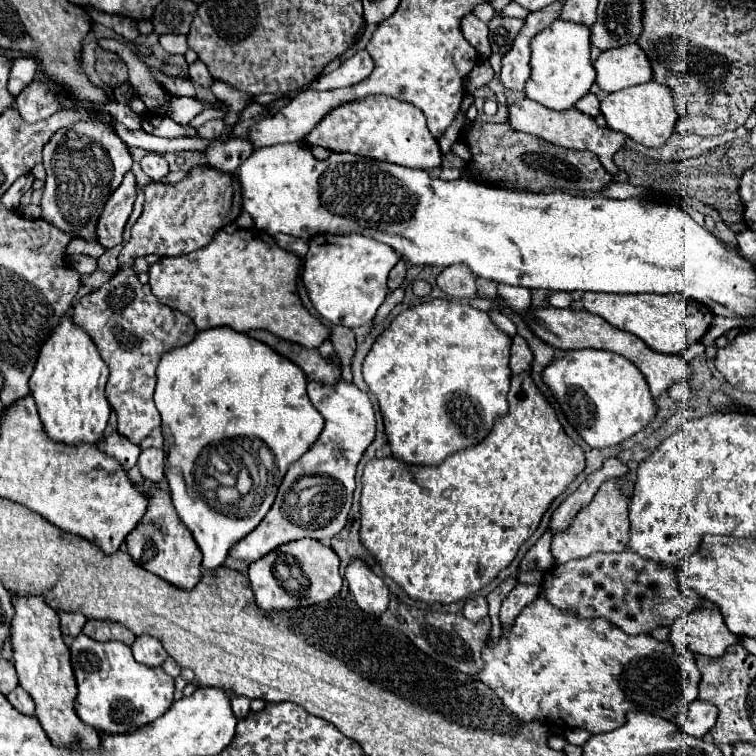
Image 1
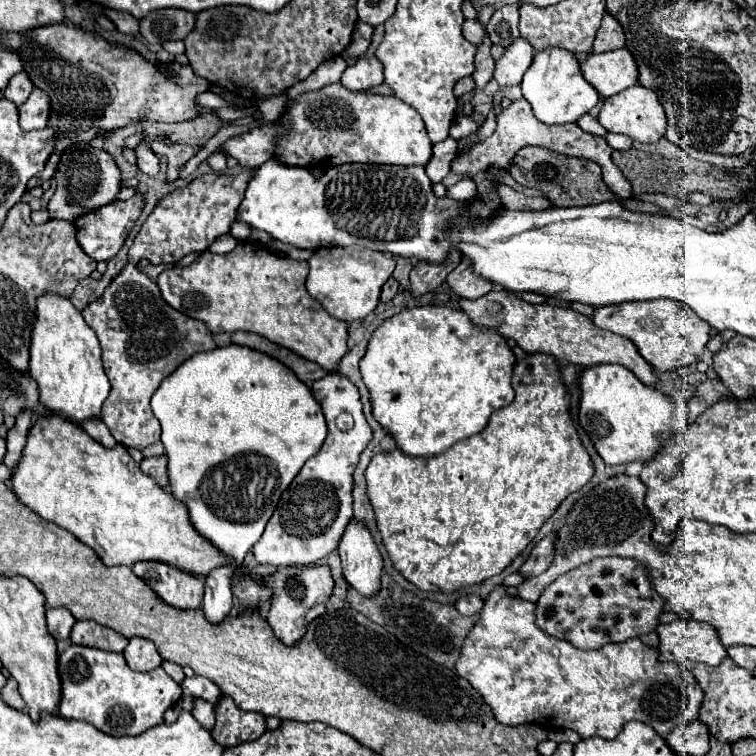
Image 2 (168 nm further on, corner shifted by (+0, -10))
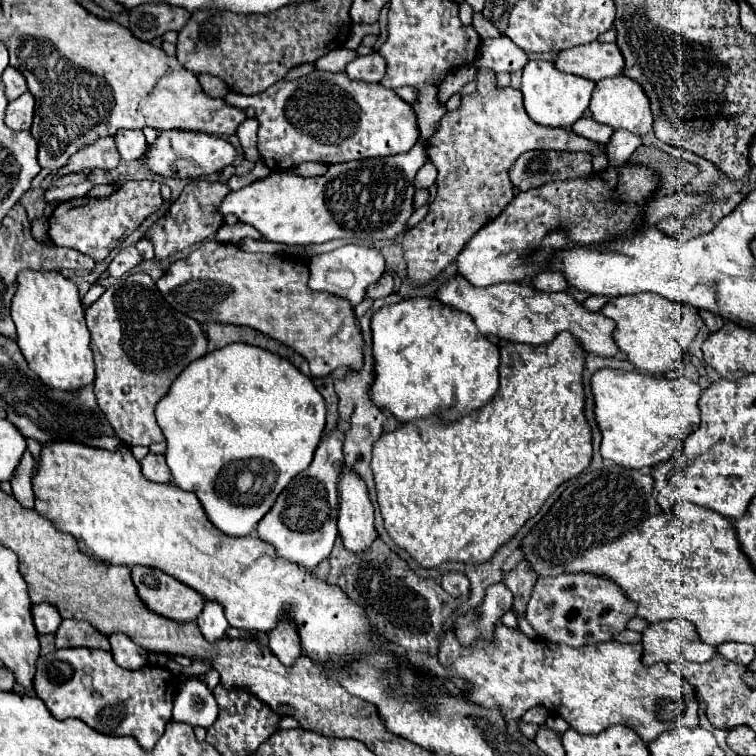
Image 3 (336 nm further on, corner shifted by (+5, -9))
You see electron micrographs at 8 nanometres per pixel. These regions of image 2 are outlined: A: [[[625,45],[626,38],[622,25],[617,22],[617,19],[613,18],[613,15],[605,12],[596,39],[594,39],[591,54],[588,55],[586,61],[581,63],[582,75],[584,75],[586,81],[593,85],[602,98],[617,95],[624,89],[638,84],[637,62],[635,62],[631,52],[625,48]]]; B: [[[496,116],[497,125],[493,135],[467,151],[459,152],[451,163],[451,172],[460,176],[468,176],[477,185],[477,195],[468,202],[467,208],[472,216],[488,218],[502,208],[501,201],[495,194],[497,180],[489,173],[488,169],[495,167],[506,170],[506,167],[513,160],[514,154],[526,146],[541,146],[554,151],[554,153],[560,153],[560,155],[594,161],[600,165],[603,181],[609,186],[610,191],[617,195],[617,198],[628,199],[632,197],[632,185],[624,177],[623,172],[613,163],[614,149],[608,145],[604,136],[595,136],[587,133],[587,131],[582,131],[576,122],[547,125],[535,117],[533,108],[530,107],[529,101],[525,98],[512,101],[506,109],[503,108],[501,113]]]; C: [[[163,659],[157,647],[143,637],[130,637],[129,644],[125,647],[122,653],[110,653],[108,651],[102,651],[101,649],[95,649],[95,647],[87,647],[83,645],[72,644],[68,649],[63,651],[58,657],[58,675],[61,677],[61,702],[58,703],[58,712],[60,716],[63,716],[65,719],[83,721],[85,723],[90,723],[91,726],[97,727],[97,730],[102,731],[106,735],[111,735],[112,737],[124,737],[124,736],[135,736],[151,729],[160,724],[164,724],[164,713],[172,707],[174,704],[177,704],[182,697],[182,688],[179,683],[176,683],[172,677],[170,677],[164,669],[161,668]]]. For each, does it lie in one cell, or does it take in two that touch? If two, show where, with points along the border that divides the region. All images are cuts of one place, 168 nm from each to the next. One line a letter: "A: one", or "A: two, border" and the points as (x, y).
A: two, border (624, 48), (607, 50), (591, 53)
B: one
C: two, border (123, 654), (126, 663), (134, 670), (148, 671), (160, 666)

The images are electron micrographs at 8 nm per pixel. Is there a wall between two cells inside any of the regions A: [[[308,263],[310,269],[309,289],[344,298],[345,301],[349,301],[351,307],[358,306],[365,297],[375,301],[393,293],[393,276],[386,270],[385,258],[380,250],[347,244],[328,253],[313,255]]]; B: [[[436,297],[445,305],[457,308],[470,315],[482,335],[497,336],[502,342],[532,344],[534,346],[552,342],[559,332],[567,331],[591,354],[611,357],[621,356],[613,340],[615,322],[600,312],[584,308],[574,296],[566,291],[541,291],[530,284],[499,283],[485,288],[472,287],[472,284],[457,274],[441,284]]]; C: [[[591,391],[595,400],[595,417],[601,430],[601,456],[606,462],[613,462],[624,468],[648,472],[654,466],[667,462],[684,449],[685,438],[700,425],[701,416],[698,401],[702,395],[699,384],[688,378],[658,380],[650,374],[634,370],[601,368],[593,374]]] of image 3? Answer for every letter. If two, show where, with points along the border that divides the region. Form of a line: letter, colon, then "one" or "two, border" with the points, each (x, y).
A: two, border (386, 271), (366, 288), (365, 296)
B: one
C: one

